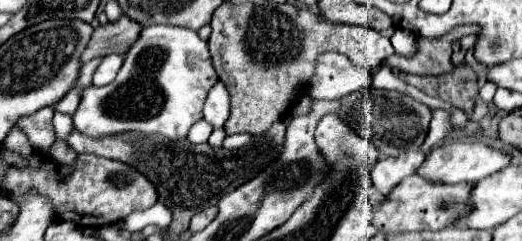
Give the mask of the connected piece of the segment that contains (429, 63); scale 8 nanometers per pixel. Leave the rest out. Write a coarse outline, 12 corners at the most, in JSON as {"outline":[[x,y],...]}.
{"outline":[[455,27],[445,39],[417,39],[413,57],[393,53],[389,67],[415,75],[453,69],[451,49],[479,27]]}

